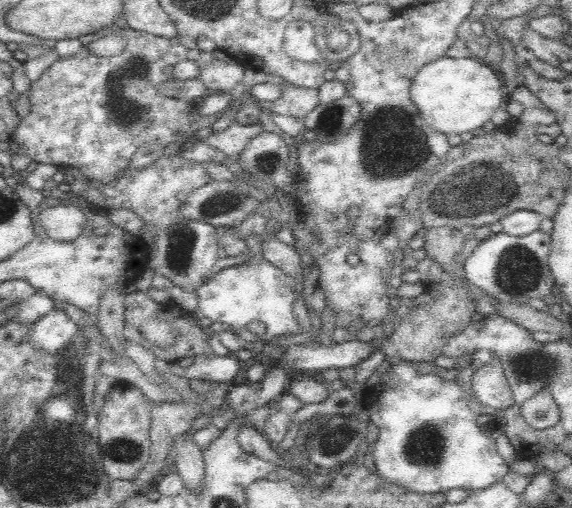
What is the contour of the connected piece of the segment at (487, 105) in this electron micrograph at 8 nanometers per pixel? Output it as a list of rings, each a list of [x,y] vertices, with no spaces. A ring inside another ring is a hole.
[[[449,53],[437,62],[431,62],[419,70],[415,80],[409,86],[409,95],[416,108],[421,112],[425,127],[443,134],[465,134],[483,127],[492,120],[494,113],[500,108],[501,80],[497,78],[497,68],[484,60],[473,59],[470,56],[455,55],[449,58]]]

